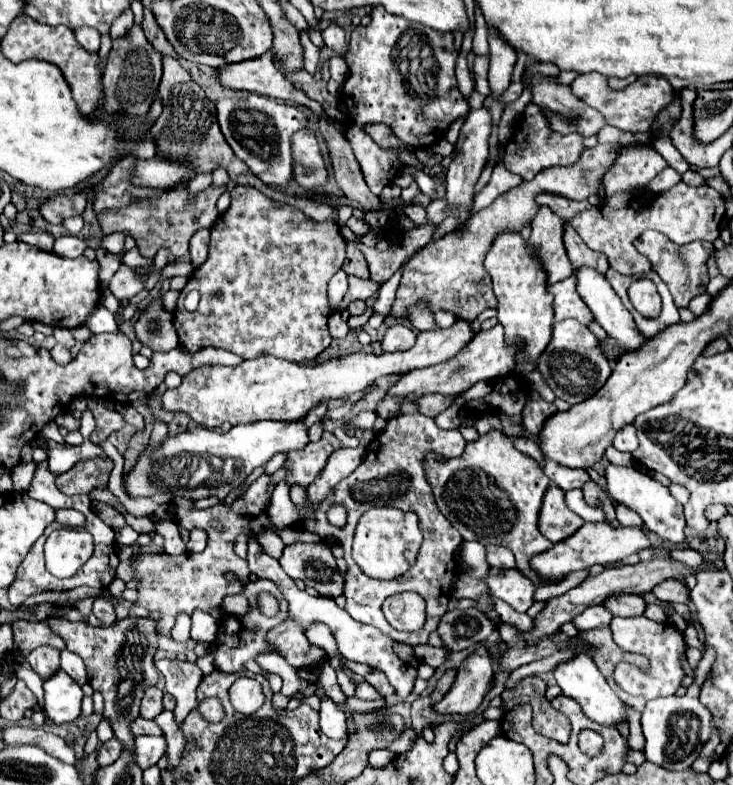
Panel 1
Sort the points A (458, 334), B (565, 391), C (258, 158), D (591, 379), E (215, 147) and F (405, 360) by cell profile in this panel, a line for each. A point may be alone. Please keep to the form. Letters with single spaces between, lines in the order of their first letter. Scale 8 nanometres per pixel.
A F
B D
C
E

